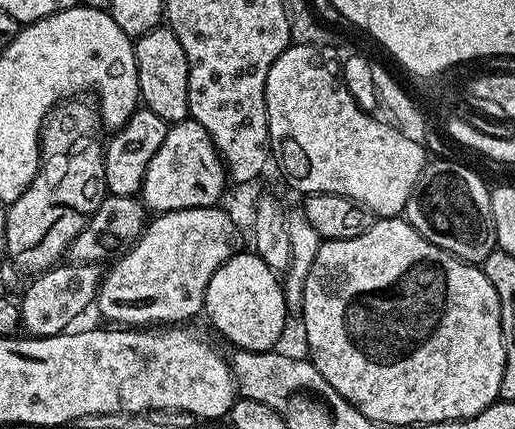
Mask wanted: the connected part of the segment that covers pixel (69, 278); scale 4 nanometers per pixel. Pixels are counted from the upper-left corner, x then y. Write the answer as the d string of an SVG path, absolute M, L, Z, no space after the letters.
M72 261L62 262L47 271L40 272L34 278L37 280L26 289L25 296L19 299L20 330L26 336L42 339L48 335L62 334L66 329L72 328L76 324L73 322L76 321L77 315L83 314L88 307L90 310L94 306L102 278L103 271L100 266Z

